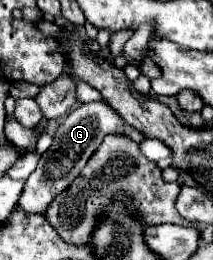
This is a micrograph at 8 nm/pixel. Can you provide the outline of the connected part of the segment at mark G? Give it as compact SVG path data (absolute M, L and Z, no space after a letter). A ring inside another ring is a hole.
M95 101L95 103L83 103L81 107L73 109L69 115L59 119L59 127L53 135L53 143L51 149L45 151L39 157L39 165L33 171L33 175L29 175L23 195L19 199L19 207L27 213L45 213L47 205L53 201L53 197L57 193L61 193L63 189L67 189L73 179L81 173L81 169L85 167L85 163L89 161L89 157L97 151L97 147L101 145L103 137L109 133L123 133L129 135L133 141L141 143L143 139L147 139L141 131L133 129L131 125L127 125L125 121L121 121L121 117L105 103L105 101Z

